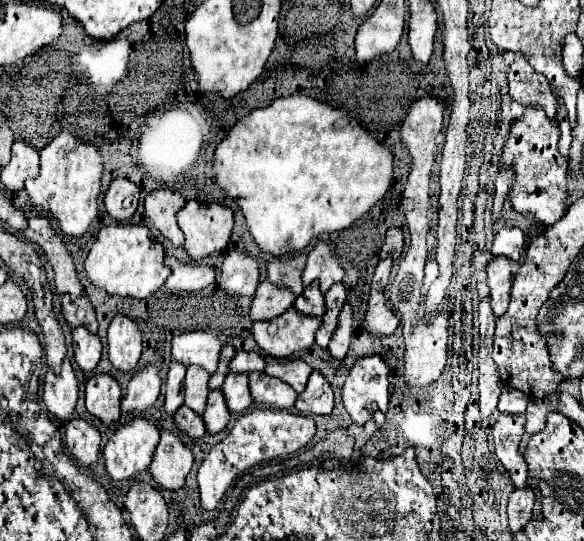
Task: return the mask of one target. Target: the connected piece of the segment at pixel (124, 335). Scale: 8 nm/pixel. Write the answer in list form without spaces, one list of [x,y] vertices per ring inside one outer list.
[[[114,316],[108,328],[108,358],[120,372],[134,372],[142,354],[138,326],[126,316]]]

